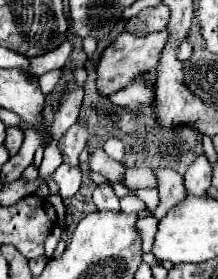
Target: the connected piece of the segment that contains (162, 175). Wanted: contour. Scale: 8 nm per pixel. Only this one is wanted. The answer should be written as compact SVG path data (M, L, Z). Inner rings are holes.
M165 166L165 168L155 168L153 170L155 178L157 178L157 190L159 190L159 206L150 212L149 210L144 210L139 212L138 215L140 218L145 216L155 216L157 220L161 220L165 216L165 212L169 208L173 208L177 202L181 202L183 198L187 198L187 190L183 186L183 176Z

